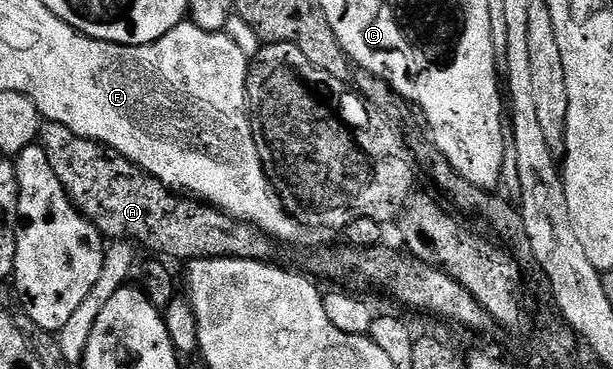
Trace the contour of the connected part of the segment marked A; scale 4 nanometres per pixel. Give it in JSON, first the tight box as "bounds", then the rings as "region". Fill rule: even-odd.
{"bounds":[37,121,273,260],"region":[[[44,121],[40,125],[37,142],[43,147],[57,180],[61,180],[71,201],[79,207],[83,217],[88,218],[99,229],[104,239],[134,240],[140,247],[141,245],[148,246],[151,252],[158,252],[160,255],[172,254],[175,258],[183,258],[182,260],[197,258],[267,260],[272,257],[270,254],[273,239],[270,234],[266,234],[251,222],[240,222],[238,218],[229,216],[215,206],[192,200],[182,193],[170,190],[165,184],[161,184],[161,180],[149,176],[140,166],[136,166],[134,162],[130,162],[116,150],[104,146],[102,142],[94,142],[85,136],[77,136],[69,132],[69,128],[49,121]]]}

